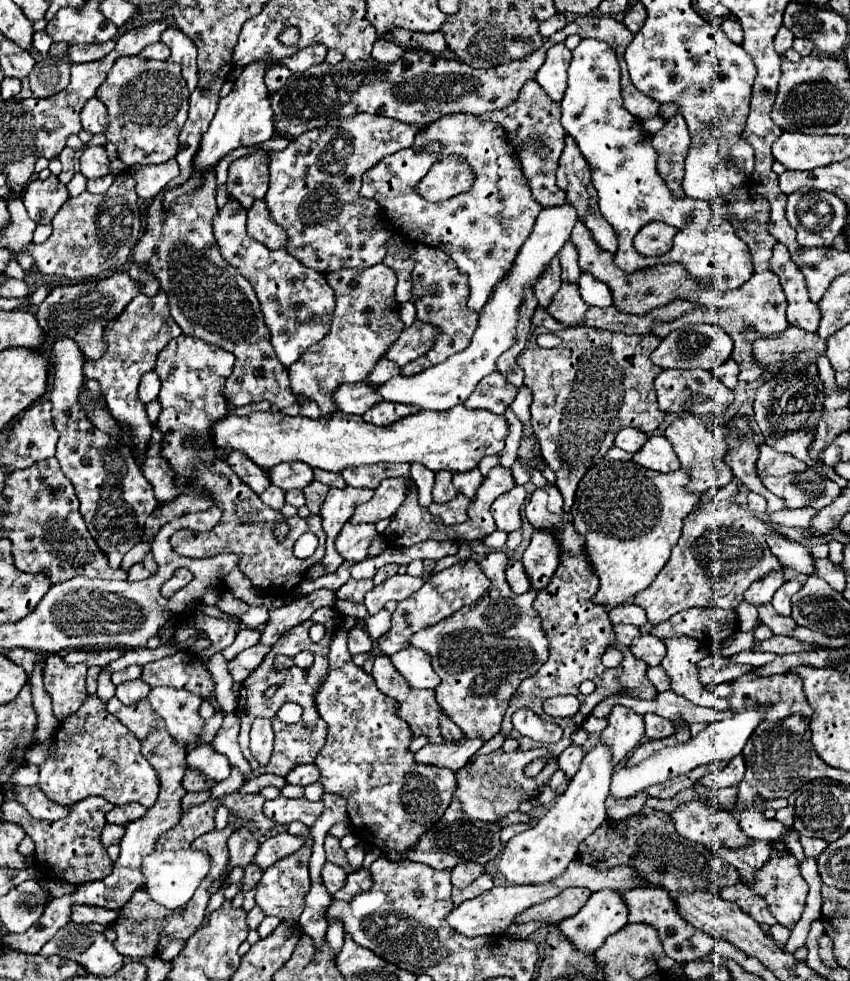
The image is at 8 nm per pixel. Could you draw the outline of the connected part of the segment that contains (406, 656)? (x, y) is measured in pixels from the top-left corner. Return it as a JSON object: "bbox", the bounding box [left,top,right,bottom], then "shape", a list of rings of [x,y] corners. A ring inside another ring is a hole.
{"bbox":[390,647,440,689],"shape":[[[406,647],[394,655],[390,655],[392,665],[400,671],[400,675],[408,681],[410,687],[416,689],[434,689],[440,685],[440,677],[430,665],[430,655],[416,649]]]}

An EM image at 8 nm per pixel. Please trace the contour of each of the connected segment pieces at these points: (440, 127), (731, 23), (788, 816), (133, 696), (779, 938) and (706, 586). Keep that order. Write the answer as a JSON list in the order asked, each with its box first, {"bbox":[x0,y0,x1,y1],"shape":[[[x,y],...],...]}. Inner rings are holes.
[{"bbox":[360,113,542,311],"shape":[[[466,113],[446,115],[432,127],[418,131],[414,145],[422,147],[428,141],[440,141],[444,147],[442,153],[428,155],[410,147],[386,155],[364,173],[360,195],[376,199],[398,231],[404,231],[414,241],[448,253],[456,261],[458,269],[470,279],[468,307],[472,311],[480,311],[488,301],[492,287],[496,287],[496,283],[500,283],[500,279],[508,273],[512,261],[524,245],[524,239],[532,233],[532,223],[542,211],[542,205],[532,199],[526,177],[520,171],[520,163],[516,155],[512,155],[514,151],[506,143],[504,131],[498,125],[478,121],[474,115]],[[448,155],[458,155],[468,161],[474,173],[472,189],[448,201],[430,203],[416,193],[416,185],[426,175],[428,167]]]},{"bbox":[722,19,742,43],"shape":[[[724,19],[722,29],[728,35],[728,39],[732,39],[734,43],[742,43],[742,27],[736,19]]]},{"bbox":[775,805,795,827],"shape":[[[788,805],[785,808],[777,810],[775,819],[784,824],[784,826],[791,827],[795,819],[794,807]]]},{"bbox":[116,679,150,705],"shape":[[[136,679],[136,681],[128,681],[128,683],[122,683],[116,687],[116,697],[124,703],[124,705],[132,705],[140,699],[144,699],[148,695],[150,687],[142,681],[142,679]]]},{"bbox":[770,923,790,945],"shape":[[[776,923],[776,925],[770,927],[770,935],[772,935],[772,939],[774,939],[778,945],[786,945],[786,941],[788,941],[788,937],[790,937],[790,929],[784,929],[784,927],[780,927],[780,925]]]},{"bbox":[634,503,780,625],"shape":[[[708,503],[702,511],[692,511],[686,519],[684,519],[684,527],[682,527],[682,535],[678,539],[678,543],[672,549],[672,555],[668,559],[668,563],[664,565],[664,569],[656,575],[656,579],[650,583],[650,587],[646,587],[644,591],[640,591],[634,597],[634,605],[642,607],[648,615],[648,621],[652,625],[658,625],[666,619],[670,619],[672,615],[676,615],[678,611],[690,609],[690,607],[720,607],[720,609],[736,609],[742,603],[744,591],[756,581],[756,579],[764,579],[764,575],[772,573],[772,571],[780,571],[780,561],[774,559],[774,555],[768,551],[768,543],[764,539],[764,535],[768,535],[768,531],[774,531],[774,527],[770,523],[764,523],[762,519],[758,519],[752,511],[736,505],[736,503]]]}]

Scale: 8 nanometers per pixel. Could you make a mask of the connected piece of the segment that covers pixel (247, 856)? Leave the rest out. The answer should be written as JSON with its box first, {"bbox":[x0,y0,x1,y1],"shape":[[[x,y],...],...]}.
{"bbox":[228,827,260,869],"shape":[[[240,827],[240,829],[236,829],[236,831],[230,835],[230,839],[228,839],[230,869],[236,867],[236,865],[246,867],[246,865],[254,859],[256,851],[258,851],[258,845],[260,845],[260,841],[258,841],[256,833],[254,833],[250,827]]]}

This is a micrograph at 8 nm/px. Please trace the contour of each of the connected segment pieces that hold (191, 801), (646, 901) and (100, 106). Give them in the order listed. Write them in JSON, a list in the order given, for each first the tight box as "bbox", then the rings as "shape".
[{"bbox":[180,791,210,811],"shape":[[[202,791],[202,793],[186,793],[184,799],[182,799],[182,803],[180,803],[180,805],[182,805],[182,811],[186,811],[186,809],[198,805],[198,803],[204,803],[208,797],[210,797],[210,791]]]},{"bbox":[618,887,716,963],"shape":[[[636,887],[636,891],[618,891],[624,903],[628,905],[628,923],[648,923],[656,927],[658,937],[666,949],[666,953],[678,961],[678,963],[688,963],[694,959],[702,959],[708,951],[712,951],[716,939],[708,935],[706,931],[700,931],[692,927],[688,921],[680,919],[680,915],[674,909],[670,893],[666,893],[662,887]]]},{"bbox":[82,99,108,135],"shape":[[[88,99],[82,113],[82,129],[96,135],[96,133],[104,133],[108,129],[108,117],[106,117],[106,107],[100,99]]]}]

